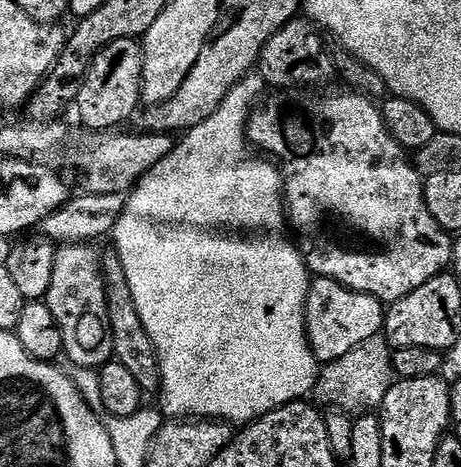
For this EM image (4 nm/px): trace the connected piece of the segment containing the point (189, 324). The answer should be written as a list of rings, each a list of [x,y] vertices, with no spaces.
[[[247,75],[235,83],[217,110],[185,132],[175,142],[173,150],[148,173],[142,175],[127,194],[125,207],[112,232],[113,248],[122,261],[136,310],[149,333],[159,360],[162,377],[160,410],[166,417],[207,417],[229,421],[234,425],[249,425],[260,416],[267,415],[269,411],[284,406],[285,403],[293,403],[309,396],[306,394],[309,391],[311,394],[316,387],[320,364],[314,358],[314,350],[306,339],[306,303],[312,275],[299,246],[290,241],[292,237],[285,214],[284,179],[281,170],[273,162],[270,164],[250,153],[250,112],[263,96],[265,89],[265,80],[258,75]]]

